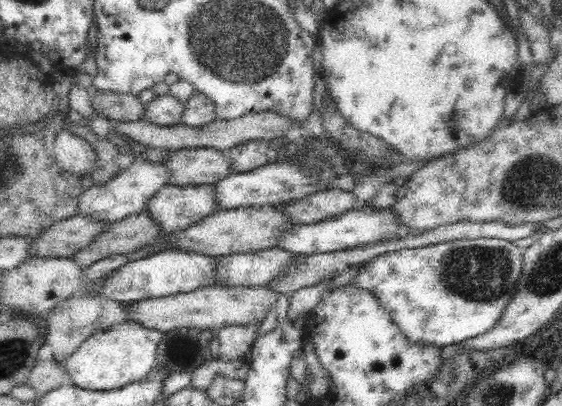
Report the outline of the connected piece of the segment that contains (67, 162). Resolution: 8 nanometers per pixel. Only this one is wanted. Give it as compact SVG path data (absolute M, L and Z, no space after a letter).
M66 128L56 134L54 152L57 163L65 173L81 178L98 171L98 156L93 147L88 141L76 133L70 133Z

